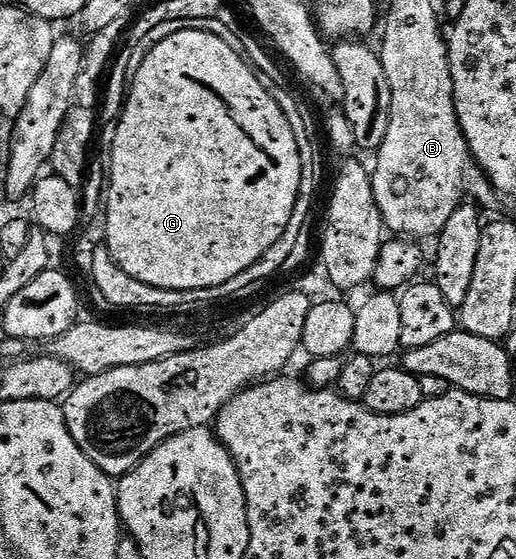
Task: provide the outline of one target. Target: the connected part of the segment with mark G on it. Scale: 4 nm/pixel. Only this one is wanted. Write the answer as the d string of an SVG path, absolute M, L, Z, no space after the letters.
M179 31L163 39L143 60L138 74L131 79L131 86L121 123L113 134L113 155L109 158L109 203L105 206L104 241L111 256L123 272L143 280L143 284L164 290L202 290L215 284L227 284L231 276L239 276L239 272L251 268L251 264L255 264L255 260L259 260L263 252L279 240L283 228L287 228L287 220L291 220L301 179L299 144L295 144L291 124L283 108L259 84L252 67L245 64L219 36L207 31Z

